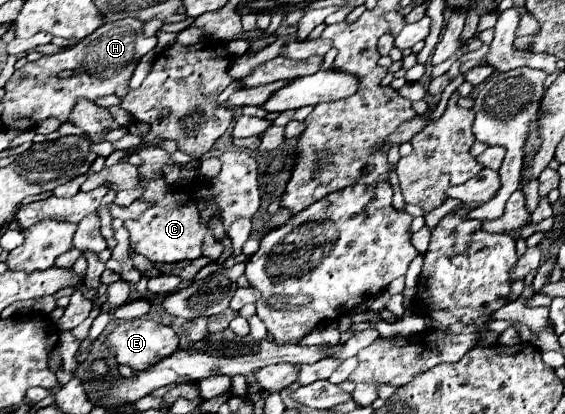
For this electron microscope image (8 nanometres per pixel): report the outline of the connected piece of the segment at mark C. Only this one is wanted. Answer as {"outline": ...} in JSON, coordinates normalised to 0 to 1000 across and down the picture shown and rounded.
{"outline":[[[264,355],[264,360],[250,360],[242,374],[250,379],[246,452],[253,457],[242,486],[260,486],[267,490],[267,500],[257,514],[250,514],[242,529],[221,534],[218,548],[232,568],[228,572],[232,597],[246,616],[267,630],[317,635],[317,630],[349,626],[356,621],[363,568],[377,568],[373,539],[381,529],[395,529],[395,548],[402,563],[412,534],[427,524],[444,529],[458,510],[462,471],[458,471],[458,442],[455,442],[455,394],[434,360],[398,365],[388,379],[391,413],[384,428],[345,432],[331,447],[296,442],[288,403],[310,399],[299,365],[285,355]]]}

